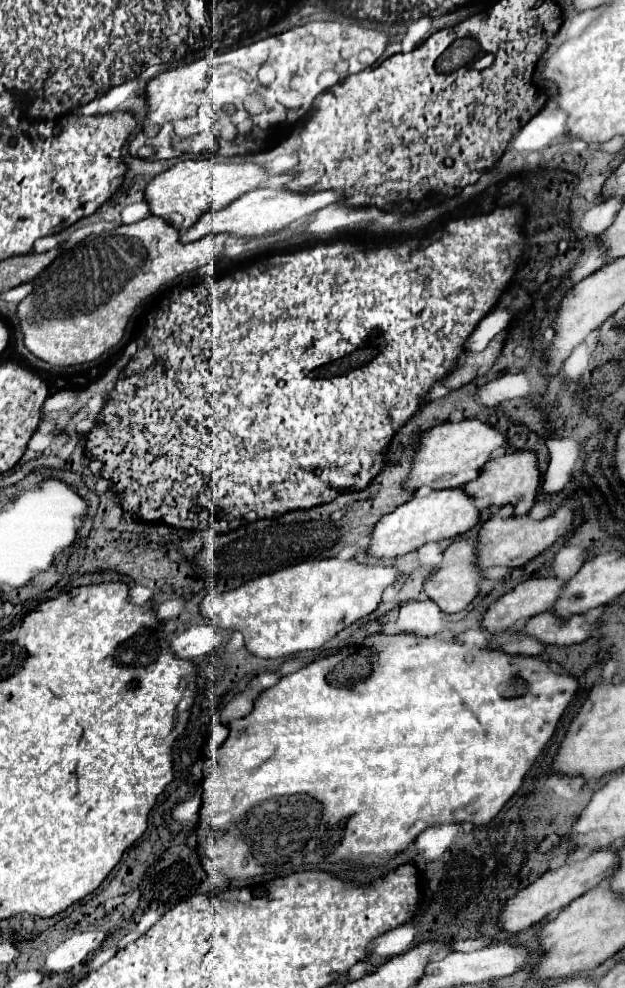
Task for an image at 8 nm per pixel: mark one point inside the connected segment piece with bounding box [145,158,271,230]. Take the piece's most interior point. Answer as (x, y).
(181, 194)

